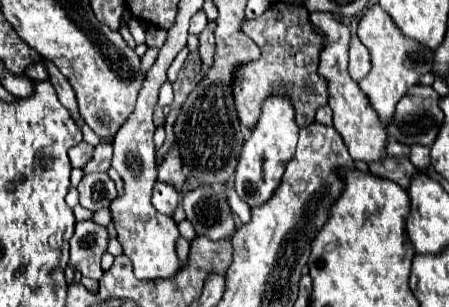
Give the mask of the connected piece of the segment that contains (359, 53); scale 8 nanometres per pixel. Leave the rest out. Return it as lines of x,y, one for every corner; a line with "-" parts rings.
353,35
349,45
349,75
353,81
361,81
371,69
371,57
369,51
363,47
363,43

